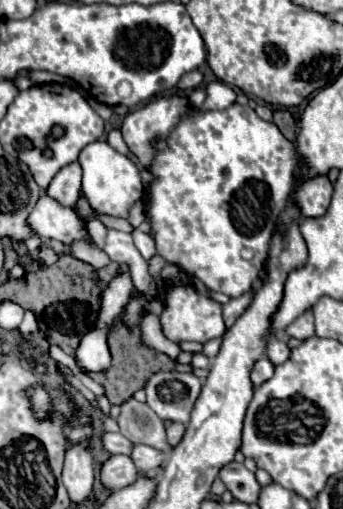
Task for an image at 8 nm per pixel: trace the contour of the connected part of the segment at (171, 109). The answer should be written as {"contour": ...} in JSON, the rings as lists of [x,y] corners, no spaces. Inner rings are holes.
{"contour":[[[172,95],[172,97],[160,97],[124,117],[122,137],[128,149],[138,157],[142,167],[152,163],[154,157],[152,139],[168,137],[168,133],[176,127],[180,117],[188,111],[190,111],[188,99]]]}

